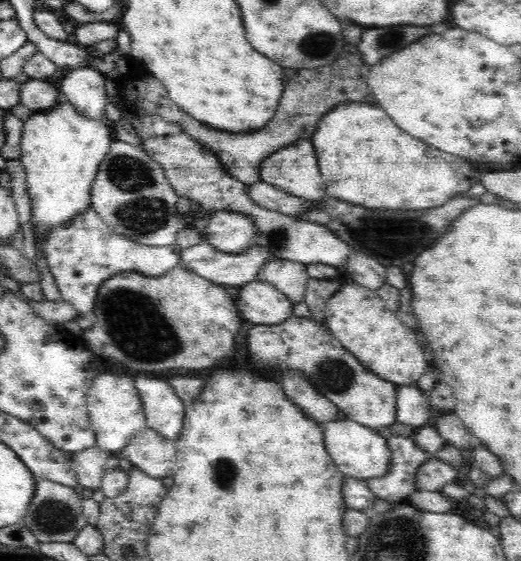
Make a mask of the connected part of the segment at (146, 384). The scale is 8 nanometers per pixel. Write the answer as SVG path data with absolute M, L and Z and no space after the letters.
M138 376L134 384L145 412L146 426L176 441L185 416L185 405L176 391L158 378Z

